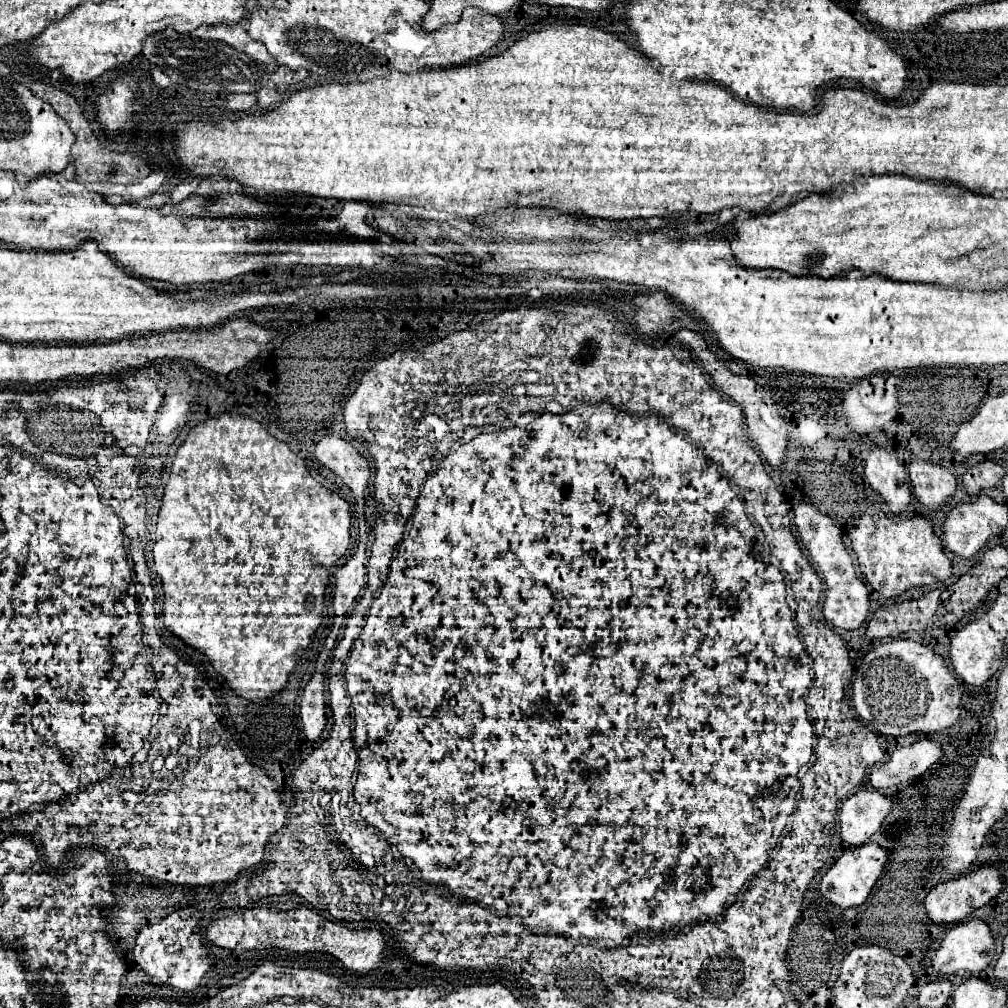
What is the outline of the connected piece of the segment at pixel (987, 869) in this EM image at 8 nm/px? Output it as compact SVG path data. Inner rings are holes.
M983 865L967 875L961 875L953 881L941 883L937 885L925 899L925 911L931 917L933 923L959 923L963 921L971 911L983 907L985 903L989 903L993 897L999 895L999 891L1003 889L1003 875L995 865Z

